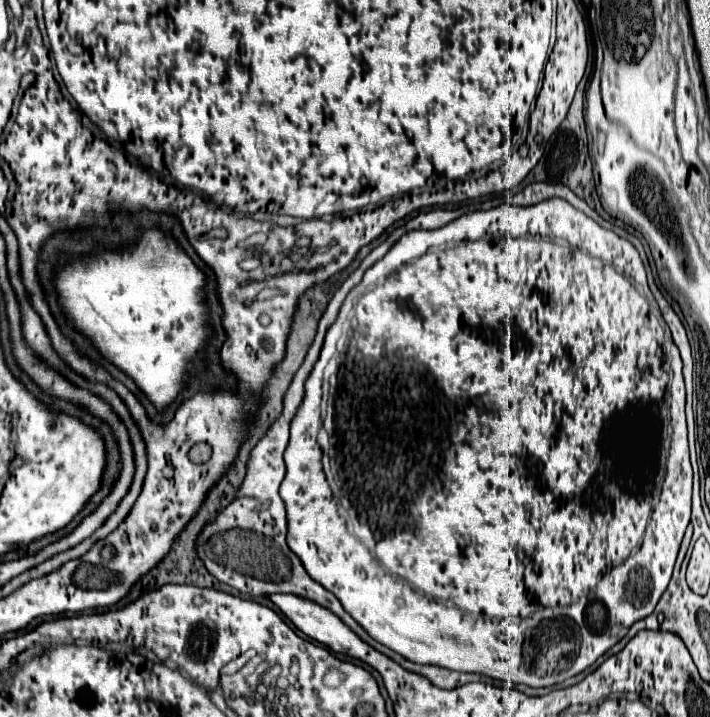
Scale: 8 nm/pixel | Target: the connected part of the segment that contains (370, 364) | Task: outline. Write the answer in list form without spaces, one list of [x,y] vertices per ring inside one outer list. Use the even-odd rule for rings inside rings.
[[[552,198],[552,200],[544,200],[540,204],[534,204],[534,206],[512,206],[512,204],[504,204],[504,206],[498,206],[498,208],[492,208],[492,210],[486,210],[486,212],[472,212],[472,214],[464,214],[462,218],[450,222],[448,226],[444,228],[438,228],[438,230],[432,230],[432,232],[424,232],[424,230],[414,230],[414,232],[408,232],[404,238],[400,238],[392,248],[390,252],[376,262],[376,266],[369,268],[361,282],[352,289],[352,292],[348,294],[346,302],[342,304],[340,308],[340,314],[338,314],[334,324],[328,329],[324,343],[322,346],[322,352],[320,352],[318,362],[306,382],[306,396],[304,396],[304,402],[298,410],[298,414],[294,416],[292,420],[292,426],[290,426],[290,444],[284,452],[284,460],[286,460],[286,478],[282,480],[282,486],[280,486],[280,496],[286,504],[286,512],[288,512],[288,546],[294,554],[300,556],[306,572],[316,580],[320,582],[326,590],[330,590],[344,606],[344,610],[374,638],[378,640],[380,644],[388,646],[390,650],[398,652],[400,656],[404,656],[406,660],[410,662],[416,662],[416,664],[436,664],[436,666],[442,666],[442,668],[450,668],[450,670],[458,670],[458,672],[476,672],[476,674],[484,674],[484,676],[490,676],[490,678],[496,678],[496,680],[504,680],[504,682],[512,682],[512,684],[526,684],[526,686],[532,686],[532,688],[540,688],[540,686],[554,686],[558,682],[564,682],[566,678],[572,678],[580,672],[584,672],[588,666],[592,666],[596,662],[598,656],[602,656],[606,650],[610,650],[616,642],[620,642],[626,632],[630,630],[630,626],[642,618],[646,618],[648,614],[652,614],[652,610],[656,608],[662,592],[666,590],[668,582],[670,582],[670,576],[672,576],[672,568],[674,568],[674,562],[676,562],[676,556],[678,556],[678,548],[680,548],[680,542],[682,542],[682,536],[684,536],[684,530],[688,526],[691,518],[691,501],[692,501],[692,487],[693,487],[693,469],[690,462],[690,456],[688,456],[688,431],[686,420],[672,420],[672,400],[674,400],[674,394],[670,392],[670,380],[672,380],[672,358],[676,356],[676,362],[680,360],[682,362],[678,348],[675,346],[670,329],[664,321],[658,304],[649,288],[647,281],[647,274],[645,272],[645,267],[642,266],[642,260],[640,260],[640,254],[638,250],[624,238],[620,238],[618,234],[614,234],[612,230],[606,230],[602,228],[600,224],[596,224],[592,218],[588,218],[584,212],[572,208],[572,204],[568,204],[566,200],[560,200],[560,198]],[[356,306],[354,310],[354,318],[352,318],[352,326],[350,326],[350,320],[348,316],[352,314],[352,308]],[[337,351],[340,353],[338,356],[338,368],[336,368],[336,374],[334,374],[334,382],[332,382],[332,424],[334,422],[344,422],[344,408],[348,408],[350,404],[350,436],[332,436],[330,434],[330,462],[332,462],[332,454],[334,456],[334,462],[332,462],[332,470],[336,470],[334,474],[334,480],[336,484],[348,492],[348,500],[340,502],[338,496],[332,496],[332,490],[326,482],[326,476],[324,476],[324,470],[322,470],[322,450],[320,450],[320,444],[316,442],[316,436],[318,436],[318,430],[322,428],[322,418],[320,418],[320,396],[322,396],[322,372],[328,364],[328,360],[332,358],[332,352]],[[362,456],[382,456],[382,460],[364,460]],[[440,462],[444,462],[444,466],[448,466],[448,474],[446,476],[438,476],[438,470],[440,470]],[[338,506],[342,508],[351,508],[351,512],[346,512],[343,514],[338,512]],[[604,576],[610,576],[612,578],[612,586],[602,586],[602,580]],[[544,618],[552,618],[552,632],[554,632],[554,644],[552,644],[552,634],[548,634],[544,638],[544,634],[536,634],[536,632],[530,632],[530,636],[526,634],[528,630],[534,630]],[[582,648],[582,664],[574,664],[574,660],[578,658],[578,652]]]

